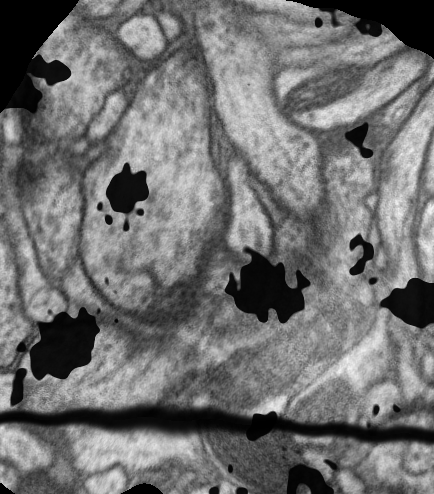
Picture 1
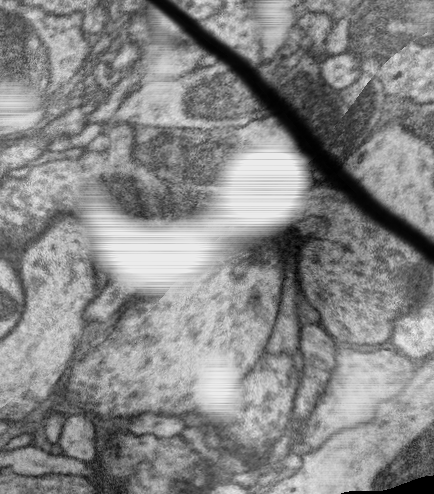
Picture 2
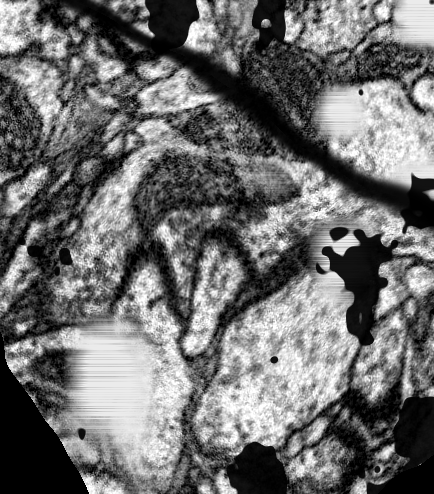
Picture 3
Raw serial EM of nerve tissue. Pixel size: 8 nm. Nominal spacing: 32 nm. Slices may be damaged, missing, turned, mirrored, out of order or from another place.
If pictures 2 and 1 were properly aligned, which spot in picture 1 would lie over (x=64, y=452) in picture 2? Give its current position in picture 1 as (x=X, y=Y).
(x=140, y=14)

